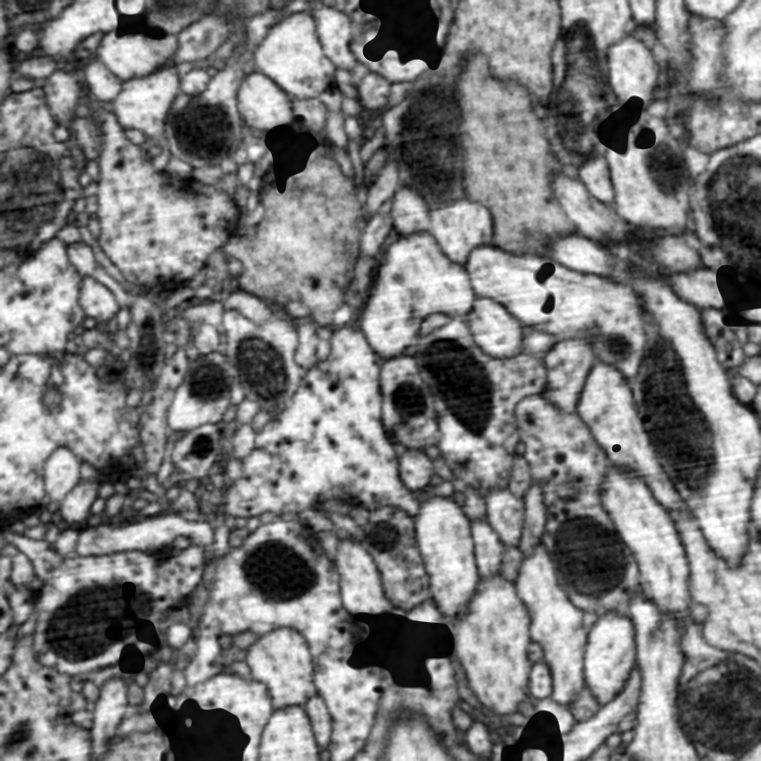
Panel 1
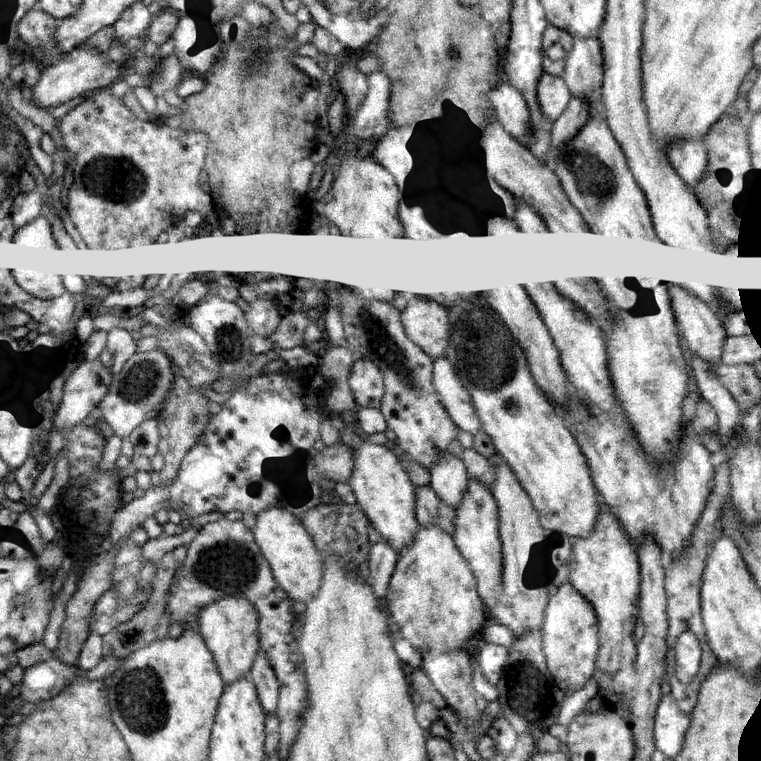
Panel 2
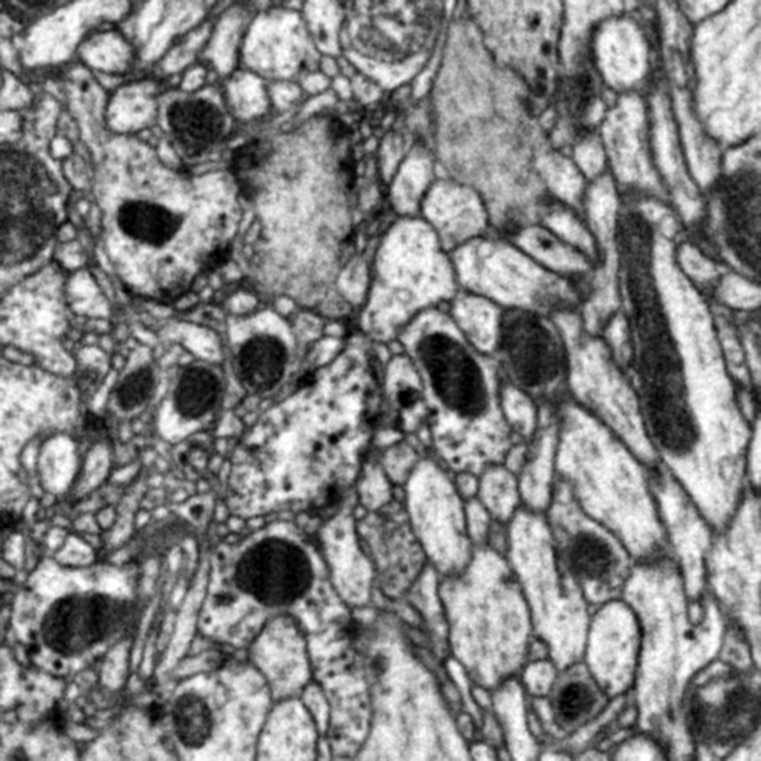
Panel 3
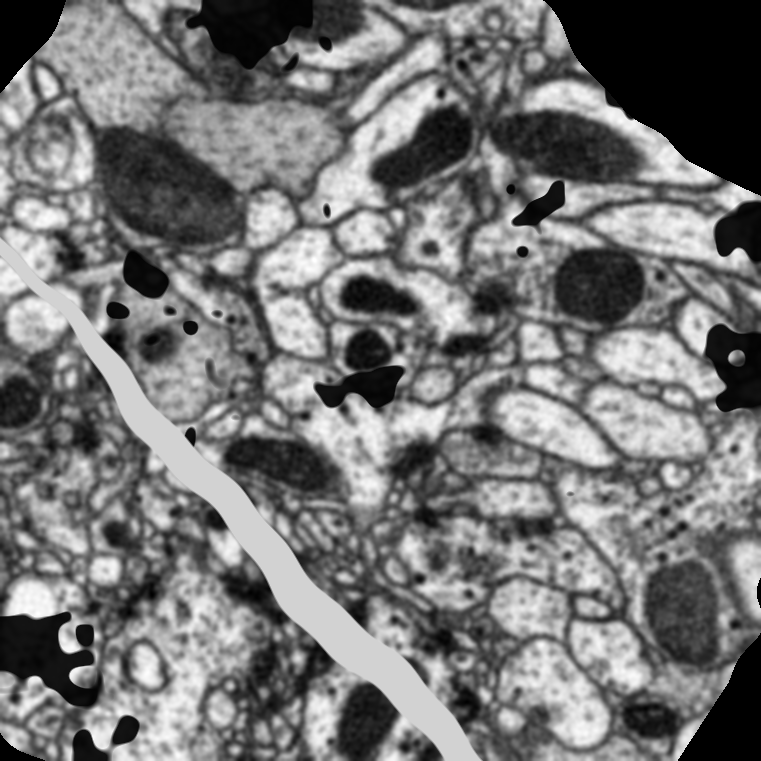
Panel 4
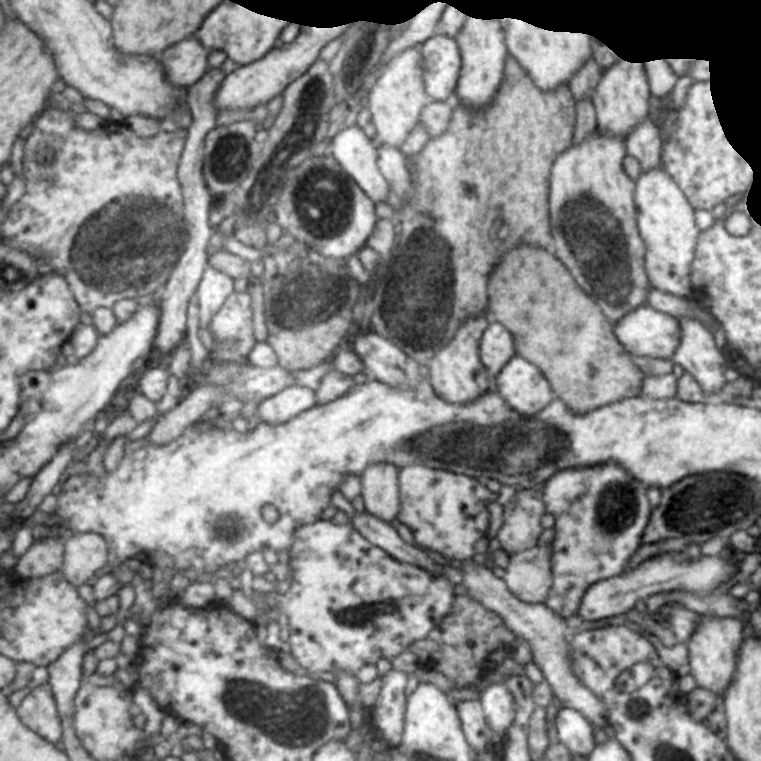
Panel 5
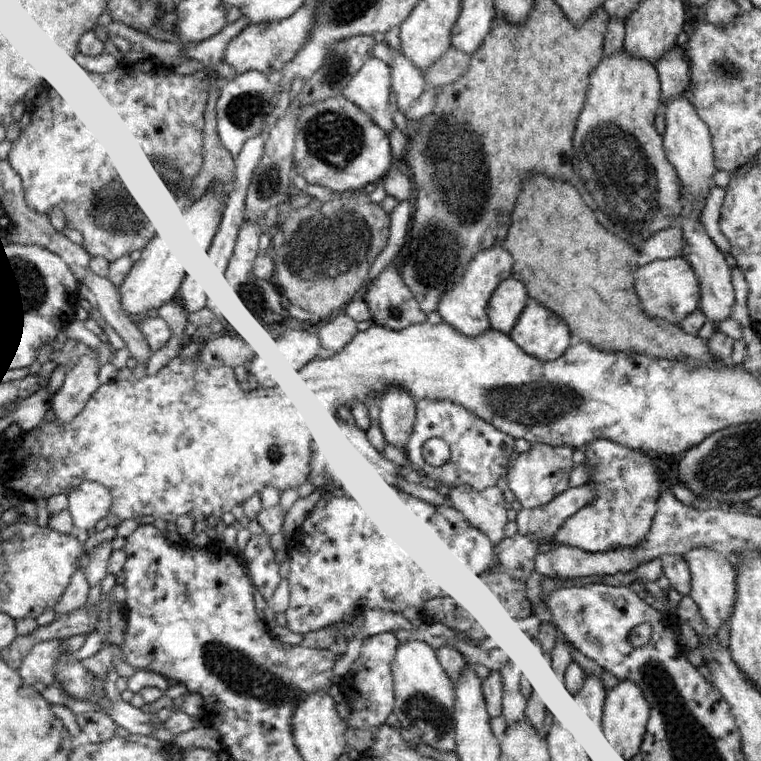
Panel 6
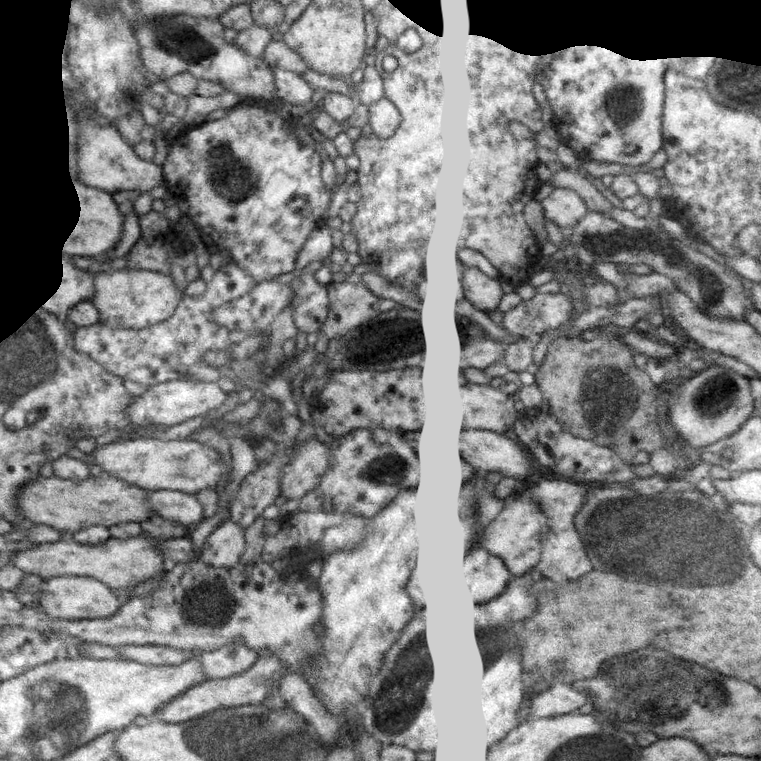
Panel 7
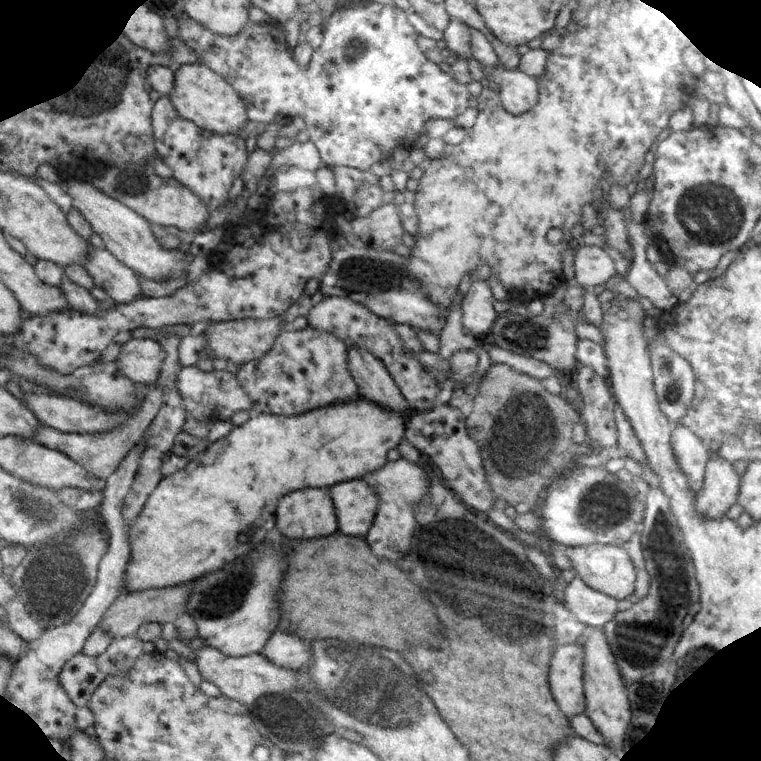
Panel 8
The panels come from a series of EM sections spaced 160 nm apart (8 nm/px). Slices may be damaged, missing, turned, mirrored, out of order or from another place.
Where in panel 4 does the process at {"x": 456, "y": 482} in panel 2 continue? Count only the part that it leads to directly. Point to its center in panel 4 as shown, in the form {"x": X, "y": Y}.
{"x": 537, "y": 342}

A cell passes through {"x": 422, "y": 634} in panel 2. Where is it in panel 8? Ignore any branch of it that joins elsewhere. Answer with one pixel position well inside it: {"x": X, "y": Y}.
{"x": 20, "y": 208}

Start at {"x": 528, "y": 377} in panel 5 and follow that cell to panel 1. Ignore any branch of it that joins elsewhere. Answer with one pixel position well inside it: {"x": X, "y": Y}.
{"x": 497, "y": 331}

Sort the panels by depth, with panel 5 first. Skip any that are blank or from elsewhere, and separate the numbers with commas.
5, 6, 8, 7, 4, 1, 3, 2

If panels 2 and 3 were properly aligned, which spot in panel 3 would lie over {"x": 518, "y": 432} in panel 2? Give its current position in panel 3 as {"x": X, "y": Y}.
{"x": 559, "y": 424}

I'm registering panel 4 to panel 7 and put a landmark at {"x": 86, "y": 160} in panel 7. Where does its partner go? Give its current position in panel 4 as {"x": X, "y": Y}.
{"x": 545, "y": 750}

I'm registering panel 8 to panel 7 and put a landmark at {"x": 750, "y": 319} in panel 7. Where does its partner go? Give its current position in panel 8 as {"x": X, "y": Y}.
{"x": 696, "y": 458}

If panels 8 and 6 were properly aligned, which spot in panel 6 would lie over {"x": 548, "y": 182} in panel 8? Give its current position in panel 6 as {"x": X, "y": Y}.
{"x": 120, "y": 413}

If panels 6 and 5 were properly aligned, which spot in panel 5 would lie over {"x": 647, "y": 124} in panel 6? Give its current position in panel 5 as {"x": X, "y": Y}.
{"x": 613, "y": 170}

